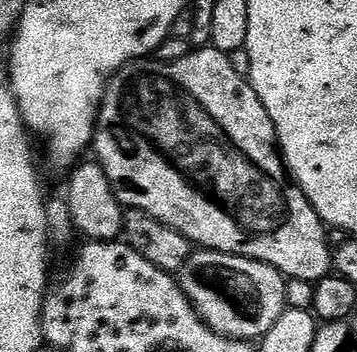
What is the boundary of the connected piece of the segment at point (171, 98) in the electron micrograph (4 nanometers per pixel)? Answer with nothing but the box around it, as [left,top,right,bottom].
[92,48,332,282]

